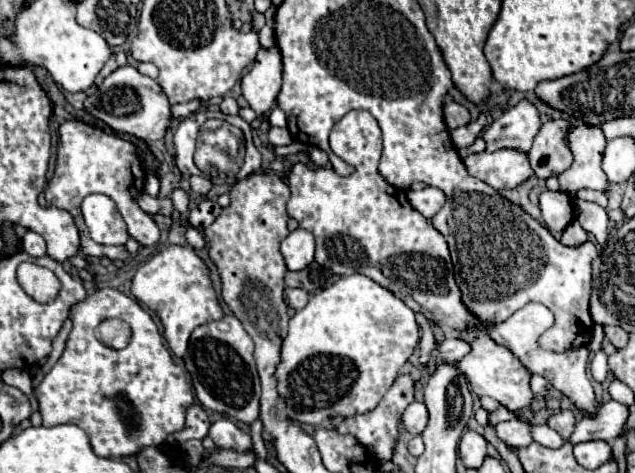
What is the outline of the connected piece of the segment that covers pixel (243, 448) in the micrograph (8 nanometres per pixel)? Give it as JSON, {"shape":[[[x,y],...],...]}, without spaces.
{"shape":[[[226,417],[212,423],[210,437],[212,437],[216,449],[220,449],[220,451],[232,449],[232,451],[238,451],[238,453],[248,453],[248,451],[254,449],[250,433],[244,427],[240,427],[238,423],[234,423]]]}

